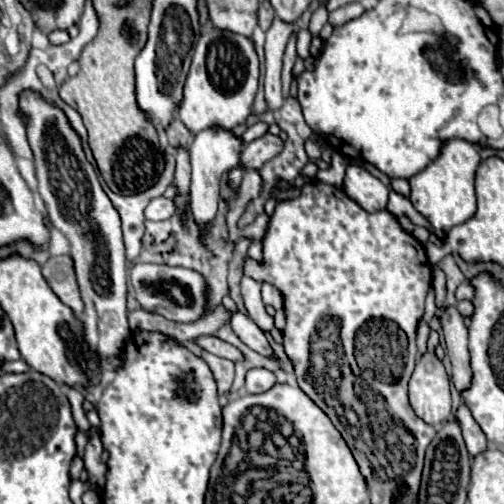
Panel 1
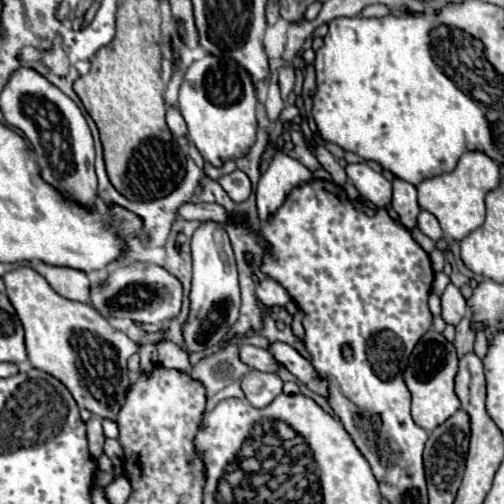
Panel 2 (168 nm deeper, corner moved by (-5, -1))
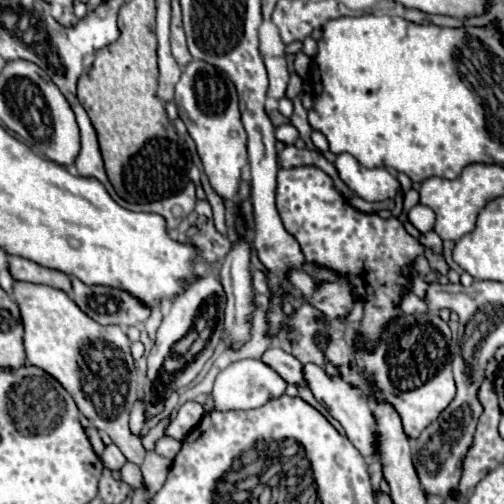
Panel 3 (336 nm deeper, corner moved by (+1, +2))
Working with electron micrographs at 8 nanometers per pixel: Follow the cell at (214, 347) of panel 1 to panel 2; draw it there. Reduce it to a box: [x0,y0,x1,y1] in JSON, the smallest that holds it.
[240,345,282,373]

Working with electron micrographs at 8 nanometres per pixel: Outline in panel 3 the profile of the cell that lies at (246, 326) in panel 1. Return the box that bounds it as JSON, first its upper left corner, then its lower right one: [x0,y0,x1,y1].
[302,362,376,456]

